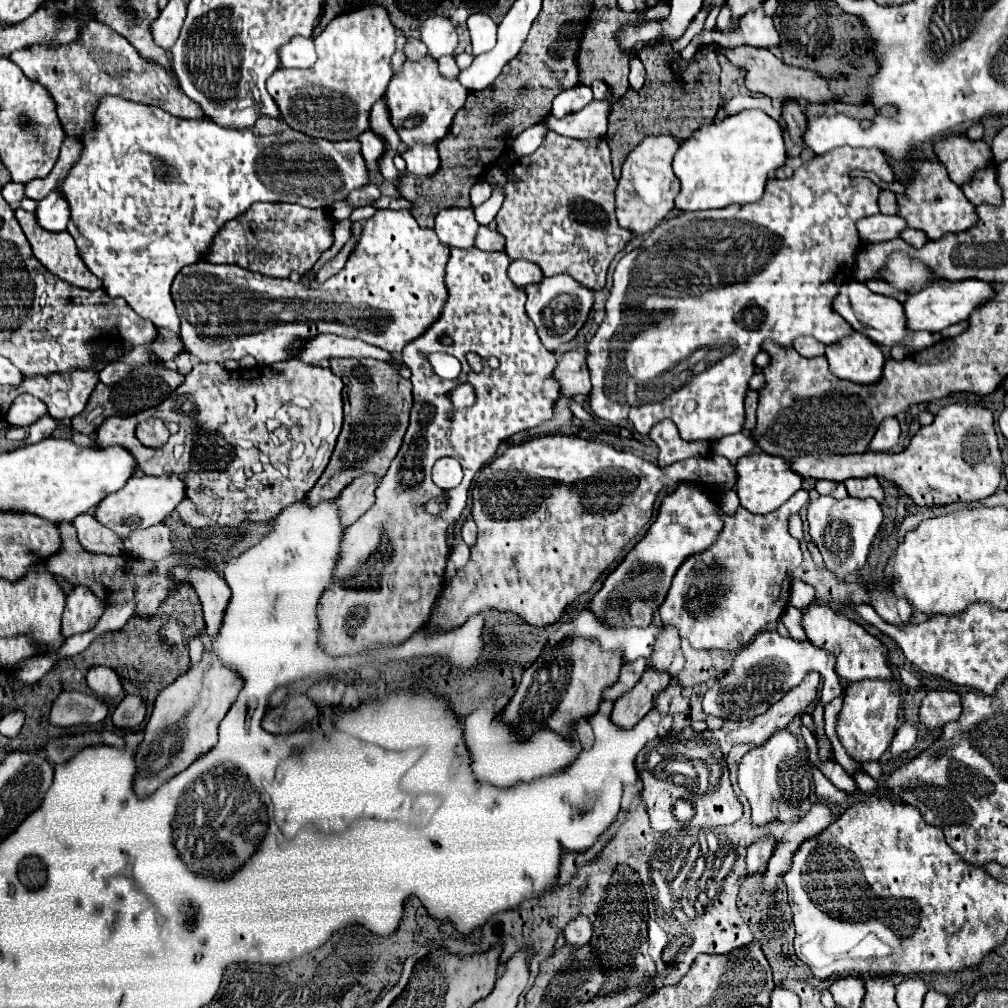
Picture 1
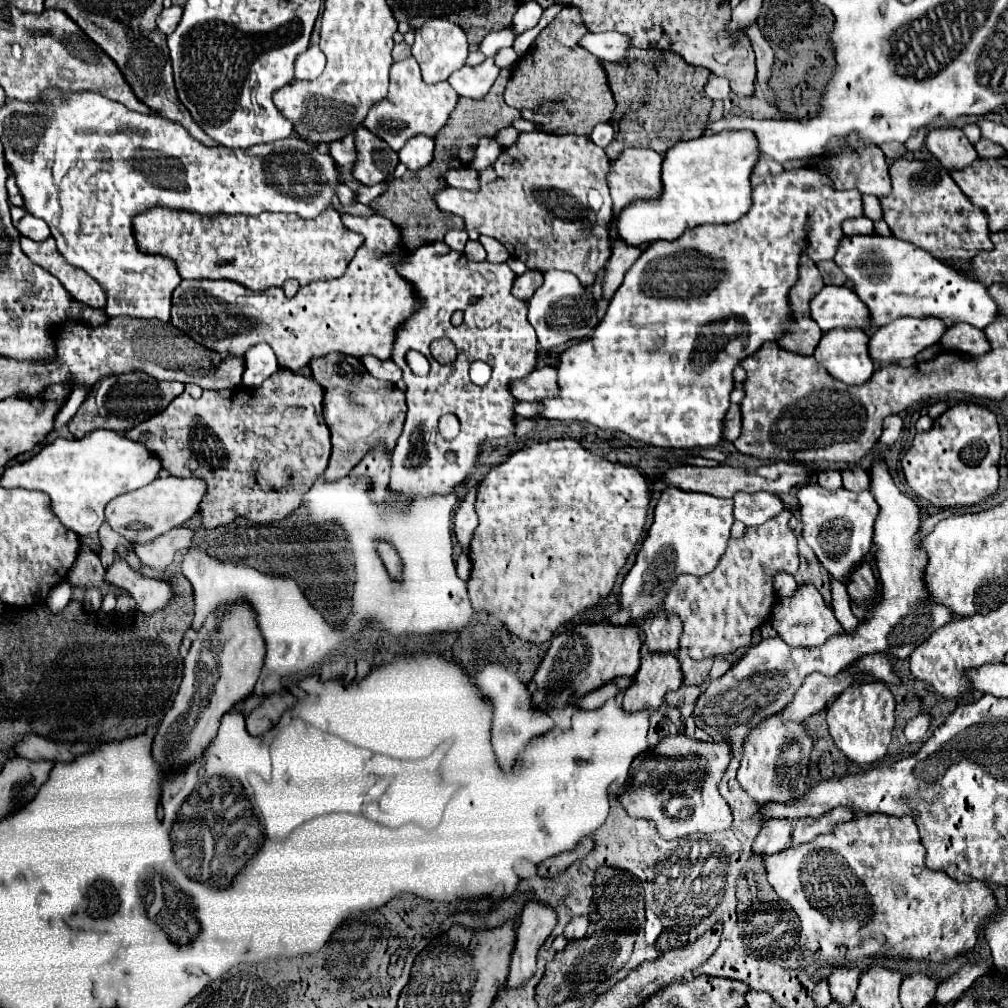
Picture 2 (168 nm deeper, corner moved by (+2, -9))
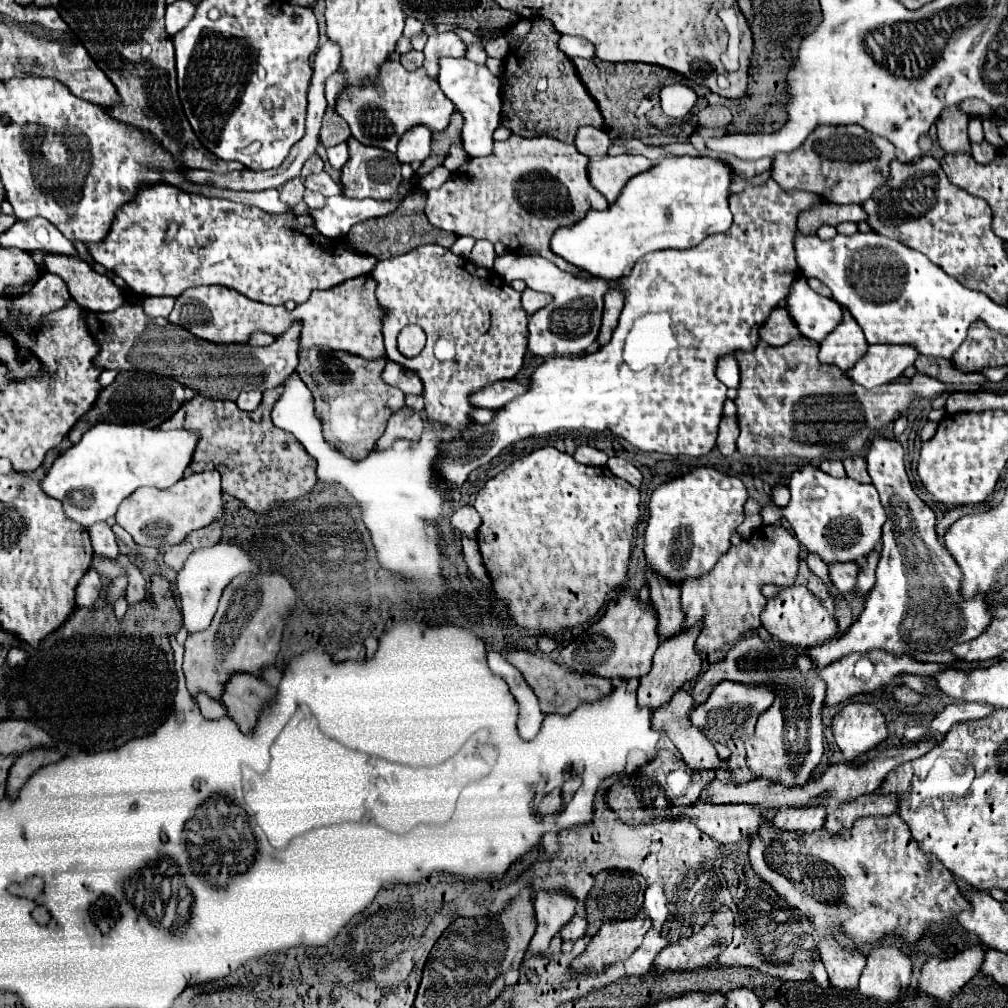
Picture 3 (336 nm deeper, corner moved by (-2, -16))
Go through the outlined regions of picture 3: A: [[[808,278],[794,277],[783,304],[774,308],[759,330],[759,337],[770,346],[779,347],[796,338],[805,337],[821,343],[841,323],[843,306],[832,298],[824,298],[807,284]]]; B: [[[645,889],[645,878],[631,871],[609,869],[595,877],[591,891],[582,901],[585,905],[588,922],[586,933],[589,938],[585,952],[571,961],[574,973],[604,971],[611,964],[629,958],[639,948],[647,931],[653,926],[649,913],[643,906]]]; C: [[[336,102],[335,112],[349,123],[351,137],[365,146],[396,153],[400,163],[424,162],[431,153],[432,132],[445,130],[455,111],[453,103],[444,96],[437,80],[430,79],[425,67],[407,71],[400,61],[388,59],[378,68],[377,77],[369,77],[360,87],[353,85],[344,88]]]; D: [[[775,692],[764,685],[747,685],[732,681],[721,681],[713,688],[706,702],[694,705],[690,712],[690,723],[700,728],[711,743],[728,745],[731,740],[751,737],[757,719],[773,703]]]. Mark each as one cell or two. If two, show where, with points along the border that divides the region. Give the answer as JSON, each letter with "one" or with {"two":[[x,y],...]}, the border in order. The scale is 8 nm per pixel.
{"A":{"two":[[782,304],[792,320],[801,336]]},"B":{"two":[[643,909],[639,909],[625,919],[606,922],[589,936]]},"C":{"two":[[432,131],[427,126],[421,124],[409,128],[398,140],[396,152]]},"D":"one"}

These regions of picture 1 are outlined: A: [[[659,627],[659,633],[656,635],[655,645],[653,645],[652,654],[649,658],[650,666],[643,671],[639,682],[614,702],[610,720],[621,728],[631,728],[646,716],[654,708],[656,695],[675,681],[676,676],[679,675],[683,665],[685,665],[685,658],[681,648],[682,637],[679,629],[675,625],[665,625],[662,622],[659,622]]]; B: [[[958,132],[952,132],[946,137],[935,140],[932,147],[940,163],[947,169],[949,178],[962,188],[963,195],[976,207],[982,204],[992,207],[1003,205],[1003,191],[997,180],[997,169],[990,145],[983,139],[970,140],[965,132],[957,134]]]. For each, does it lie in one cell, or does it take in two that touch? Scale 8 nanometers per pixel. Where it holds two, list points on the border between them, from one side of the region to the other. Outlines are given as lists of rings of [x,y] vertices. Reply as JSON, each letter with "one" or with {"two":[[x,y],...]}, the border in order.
{"A":{"two":[[650,665],[662,668],[674,680]]},"B":{"two":[[992,162],[980,167],[960,187]]}}

